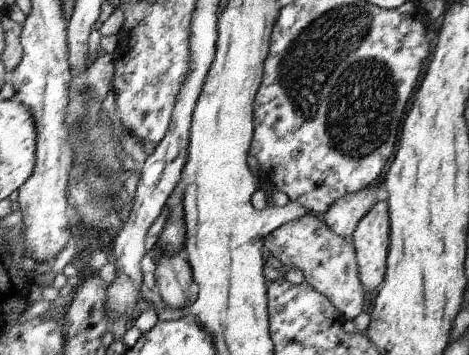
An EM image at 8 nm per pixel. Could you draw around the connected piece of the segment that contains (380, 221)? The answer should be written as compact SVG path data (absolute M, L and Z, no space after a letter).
M378 201L358 223L350 238L356 246L360 279L366 290L378 288L385 277L389 247L389 206Z

